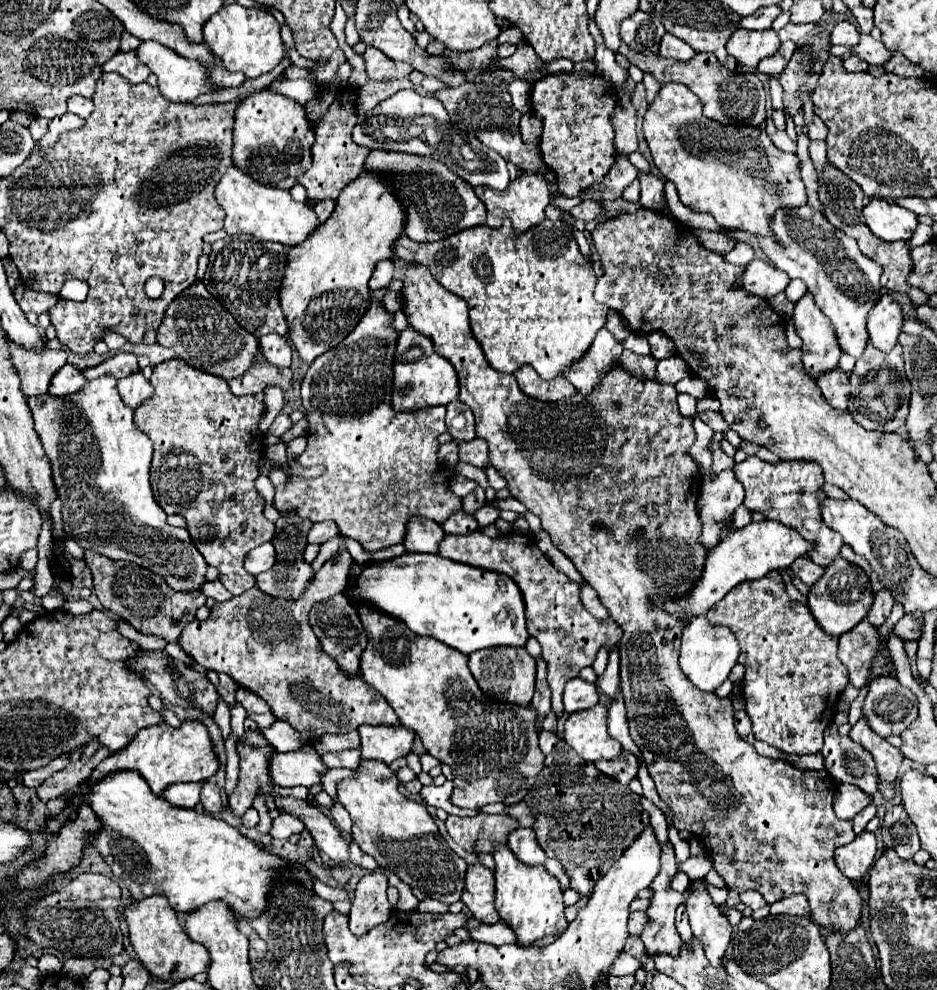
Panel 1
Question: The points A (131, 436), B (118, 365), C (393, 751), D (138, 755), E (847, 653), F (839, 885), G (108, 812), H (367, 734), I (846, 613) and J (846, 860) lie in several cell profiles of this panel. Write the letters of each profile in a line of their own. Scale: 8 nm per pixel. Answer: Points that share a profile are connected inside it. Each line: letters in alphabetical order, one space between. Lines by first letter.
A
B
C H
D
E
F
G
I
J

